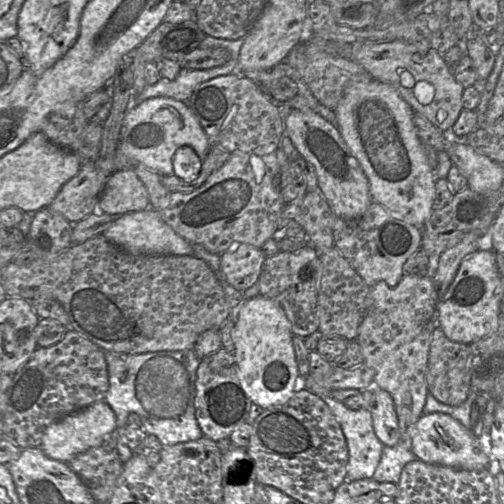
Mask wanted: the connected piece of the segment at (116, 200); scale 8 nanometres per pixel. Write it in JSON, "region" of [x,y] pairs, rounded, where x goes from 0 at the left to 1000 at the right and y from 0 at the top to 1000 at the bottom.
{"region":[[[266,333],[226,339],[198,385],[192,417],[218,427],[246,427],[294,415],[294,379]]]}

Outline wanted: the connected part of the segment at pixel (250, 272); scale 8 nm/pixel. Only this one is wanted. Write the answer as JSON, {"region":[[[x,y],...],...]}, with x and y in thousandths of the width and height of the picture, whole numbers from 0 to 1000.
{"region":[[[468,484],[437,506],[437,532],[460,569],[486,577],[510,562],[526,514],[520,494]]]}

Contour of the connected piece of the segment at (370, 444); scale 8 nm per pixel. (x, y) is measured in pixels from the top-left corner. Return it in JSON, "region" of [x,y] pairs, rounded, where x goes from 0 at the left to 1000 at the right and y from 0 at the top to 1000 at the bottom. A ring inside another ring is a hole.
{"region":[[[633,784],[677,845],[690,887],[687,954],[738,948],[762,883],[744,861],[736,817],[698,813],[655,784]]]}

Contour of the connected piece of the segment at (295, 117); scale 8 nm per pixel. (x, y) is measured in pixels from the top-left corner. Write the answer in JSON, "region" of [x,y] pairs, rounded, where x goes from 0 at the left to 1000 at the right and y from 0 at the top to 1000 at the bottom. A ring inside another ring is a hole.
{"region":[[[575,216],[563,226],[565,268],[625,339],[631,375],[665,427],[706,435],[722,427],[740,401],[732,363],[710,319],[694,302],[665,246],[617,218]]]}

